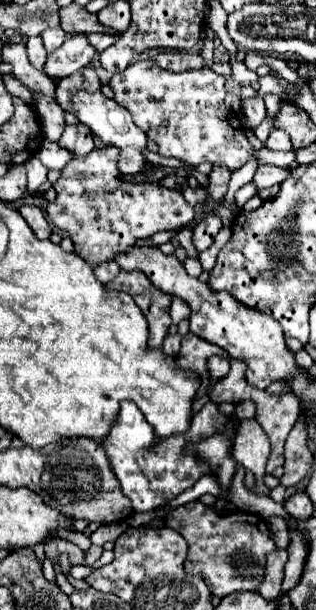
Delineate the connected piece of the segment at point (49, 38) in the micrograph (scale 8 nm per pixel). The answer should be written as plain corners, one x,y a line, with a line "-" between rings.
58,27
58,29
46,29
46,33
42,33
42,39
44,39
44,49
46,53
54,53
54,49
58,49
64,39
66,39
66,33

